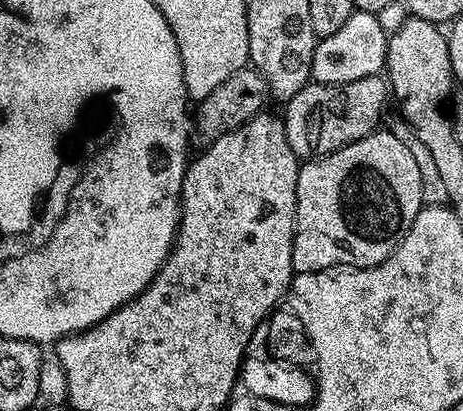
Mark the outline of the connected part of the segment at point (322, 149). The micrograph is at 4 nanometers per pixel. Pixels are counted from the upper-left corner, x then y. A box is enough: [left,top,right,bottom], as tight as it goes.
[281,75,389,162]

